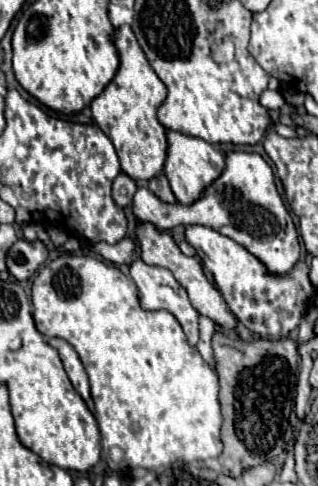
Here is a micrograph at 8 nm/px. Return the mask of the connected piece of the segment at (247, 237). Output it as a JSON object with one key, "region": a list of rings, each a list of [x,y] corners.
{"region":[[[227,153],[225,163],[223,175],[211,187],[207,187],[203,197],[191,207],[179,203],[167,205],[159,201],[147,187],[139,187],[131,205],[133,215],[139,221],[151,223],[163,231],[169,231],[177,225],[207,225],[243,245],[249,253],[261,259],[271,273],[289,273],[299,261],[301,245],[295,223],[285,209],[281,195],[277,193],[271,167],[257,153]]]}

